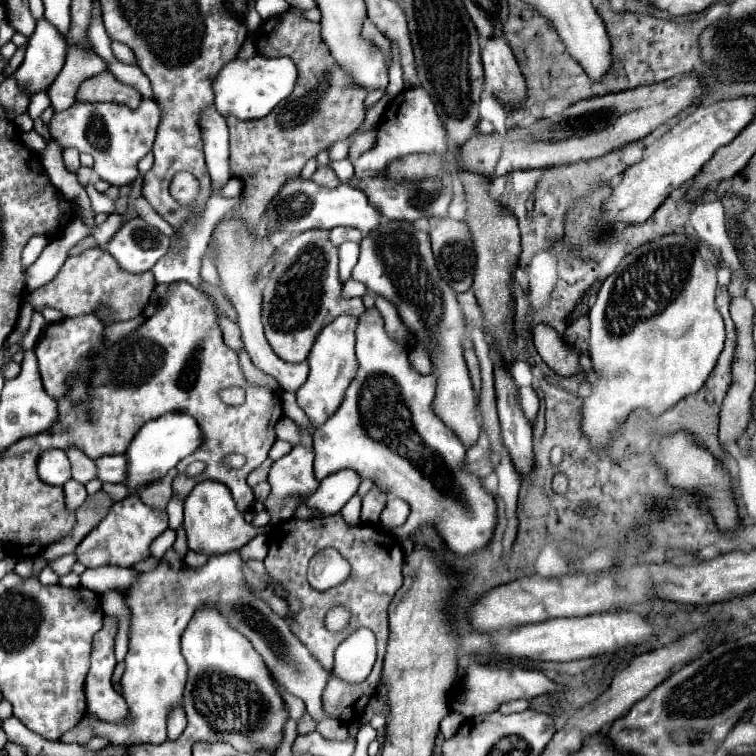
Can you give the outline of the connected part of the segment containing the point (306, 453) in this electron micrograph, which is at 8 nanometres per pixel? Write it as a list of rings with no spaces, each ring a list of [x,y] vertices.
[[[296,444],[292,448],[290,454],[282,456],[280,460],[276,460],[270,468],[270,476],[268,476],[268,484],[270,484],[270,496],[266,498],[266,510],[270,514],[270,524],[278,524],[284,520],[290,520],[296,512],[296,508],[308,500],[310,494],[314,494],[320,486],[320,482],[314,476],[314,450],[302,444]]]

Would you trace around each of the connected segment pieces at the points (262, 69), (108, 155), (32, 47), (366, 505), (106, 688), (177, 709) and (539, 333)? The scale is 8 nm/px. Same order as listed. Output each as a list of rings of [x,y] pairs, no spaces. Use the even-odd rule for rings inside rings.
[[[254,56],[250,60],[232,60],[214,78],[216,110],[222,116],[234,114],[240,120],[256,120],[270,114],[270,110],[294,92],[298,80],[298,68],[290,58],[264,58]]]
[[[143,98],[136,110],[114,104],[114,102],[74,102],[70,108],[62,112],[54,112],[48,128],[52,140],[56,140],[62,148],[76,148],[78,152],[86,152],[94,158],[94,172],[100,178],[124,186],[138,178],[138,160],[146,156],[154,144],[156,128],[160,124],[162,110],[150,98]]]
[[[40,18],[30,36],[24,62],[16,70],[14,78],[32,94],[46,90],[62,70],[66,50],[68,44],[64,36],[48,20]]]
[[[374,486],[374,488],[364,496],[364,500],[362,500],[362,514],[360,514],[360,520],[362,520],[364,524],[376,526],[376,520],[378,520],[380,512],[382,512],[384,504],[386,504],[386,496]]]
[[[110,616],[104,617],[102,629],[93,638],[92,652],[90,655],[90,669],[86,678],[86,702],[88,702],[88,712],[96,714],[104,722],[112,724],[128,724],[130,722],[130,710],[126,700],[112,690],[110,678],[114,672],[117,661],[114,655],[114,638],[116,635],[116,620]]]
[[[176,704],[168,714],[168,740],[176,740],[186,728],[186,714],[180,704]]]
[[[536,324],[532,328],[532,340],[534,346],[540,354],[540,358],[558,374],[558,376],[576,376],[582,372],[582,364],[580,364],[580,354],[576,350],[572,350],[562,336],[558,336],[558,332],[554,332],[554,328],[550,328],[548,324]]]

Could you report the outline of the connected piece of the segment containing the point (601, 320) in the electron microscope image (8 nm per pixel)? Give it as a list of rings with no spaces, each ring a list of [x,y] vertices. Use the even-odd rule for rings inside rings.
[[[668,234],[668,236],[662,236],[654,242],[650,242],[646,248],[638,248],[638,250],[630,252],[620,262],[620,266],[602,282],[596,302],[588,312],[588,318],[590,318],[590,360],[592,360],[592,370],[598,378],[598,384],[592,388],[592,394],[588,398],[584,398],[584,406],[582,406],[582,430],[590,436],[590,442],[594,448],[602,448],[610,440],[610,432],[616,428],[616,424],[620,424],[634,408],[648,408],[652,414],[662,414],[664,410],[674,406],[678,400],[682,400],[688,394],[698,392],[704,386],[708,374],[712,372],[712,368],[724,348],[724,322],[722,322],[722,314],[714,306],[714,298],[716,298],[716,290],[718,290],[718,280],[716,280],[718,270],[720,270],[718,264],[710,264],[702,258],[698,246],[686,244],[686,234],[682,234],[680,238],[678,238],[678,234]]]

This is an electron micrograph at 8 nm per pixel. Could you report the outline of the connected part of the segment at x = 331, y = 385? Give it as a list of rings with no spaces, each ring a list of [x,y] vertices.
[[[342,314],[318,334],[318,338],[310,350],[310,356],[308,356],[310,374],[308,374],[308,380],[298,388],[296,402],[306,412],[306,416],[310,418],[314,428],[320,426],[326,418],[330,418],[338,410],[338,406],[344,398],[344,392],[354,378],[354,372],[356,372],[356,356],[354,356],[356,336],[354,336],[354,332],[356,332],[354,316]]]

